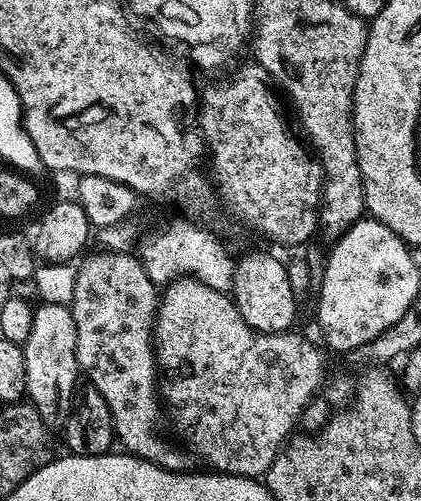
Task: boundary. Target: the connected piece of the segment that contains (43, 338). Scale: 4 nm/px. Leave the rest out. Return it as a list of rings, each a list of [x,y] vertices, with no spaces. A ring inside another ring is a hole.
[[[38,303],[33,310],[31,334],[23,347],[28,403],[39,410],[39,418],[43,418],[49,429],[64,429],[73,405],[73,394],[79,387],[74,309],[68,304]]]

